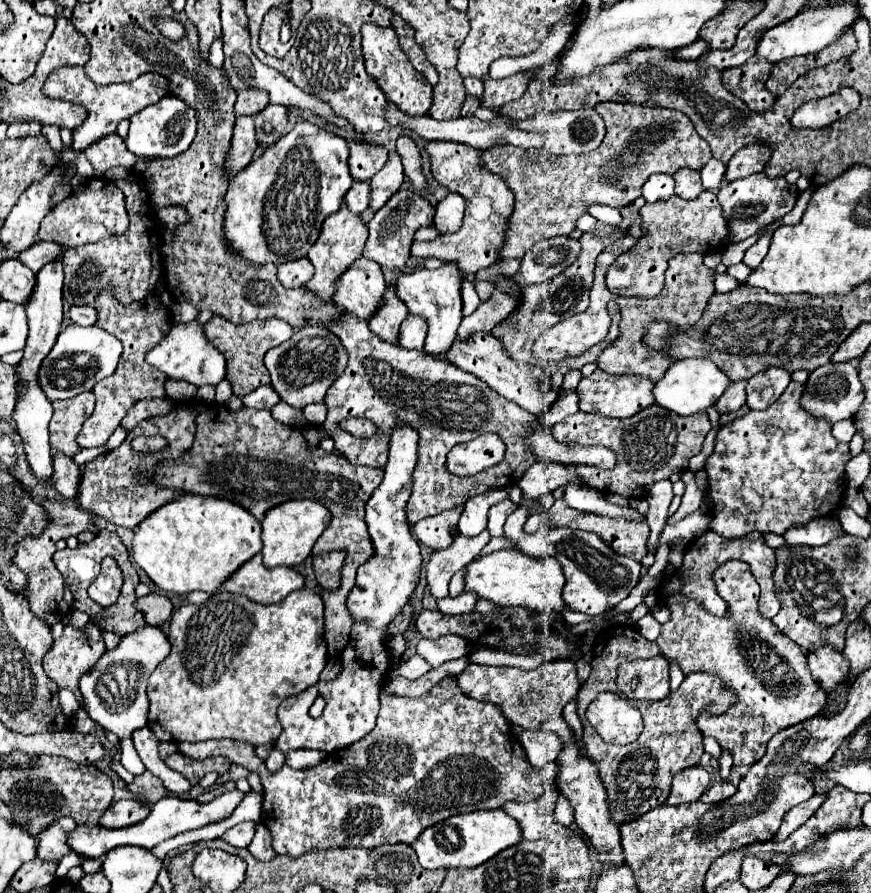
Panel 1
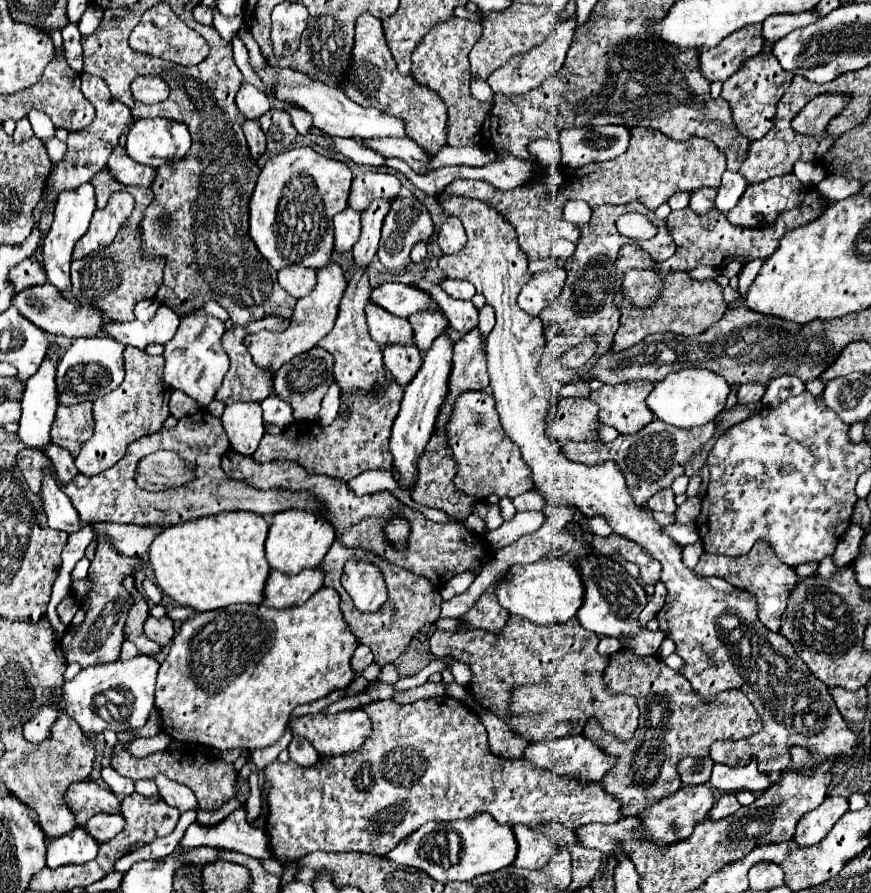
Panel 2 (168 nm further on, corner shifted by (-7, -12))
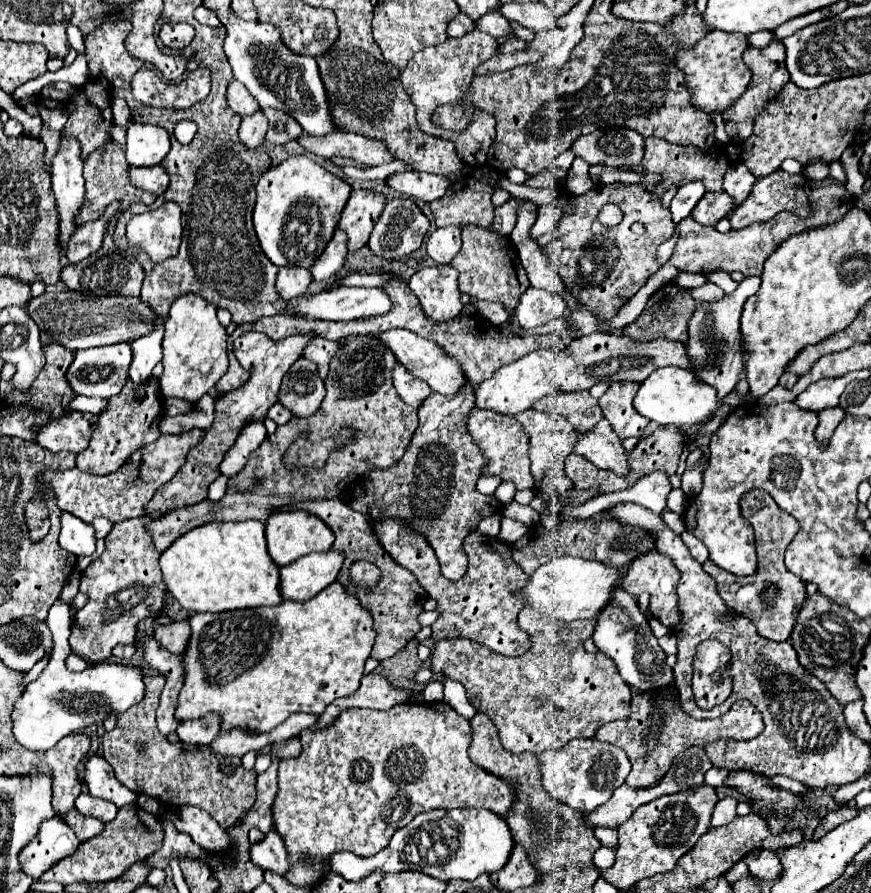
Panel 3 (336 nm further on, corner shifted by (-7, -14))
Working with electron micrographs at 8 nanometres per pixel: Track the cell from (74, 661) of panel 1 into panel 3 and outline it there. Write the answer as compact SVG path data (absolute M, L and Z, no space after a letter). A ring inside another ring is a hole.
M143 519L115 523L105 537L105 551L95 559L81 577L79 591L87 595L87 605L77 611L73 633L69 637L71 651L89 663L107 661L117 645L135 643L137 623L143 617L157 615L165 601L163 577L157 565L159 551L151 547Z

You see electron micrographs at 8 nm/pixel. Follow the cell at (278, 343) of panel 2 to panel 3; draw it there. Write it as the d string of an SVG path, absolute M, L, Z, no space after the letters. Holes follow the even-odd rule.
M257 331L243 333L241 337L235 339L233 353L235 353L237 361L249 369L251 377L243 387L239 387L237 391L231 391L231 395L225 395L223 399L215 401L215 421L207 429L203 443L199 447L191 449L191 453L187 455L187 463L181 467L181 471L171 481L167 481L163 487L159 487L159 491L147 505L149 517L157 519L157 517L163 517L167 511L207 499L209 483L213 483L219 477L219 463L223 461L227 447L231 447L231 443L235 441L235 435L239 435L239 427L243 427L243 419L263 419L265 417L267 407L271 407L277 401L277 393L279 393L283 375L303 355L303 349L313 339L315 339L315 335L303 333L303 335L293 335L287 339L273 341L265 333L257 333Z

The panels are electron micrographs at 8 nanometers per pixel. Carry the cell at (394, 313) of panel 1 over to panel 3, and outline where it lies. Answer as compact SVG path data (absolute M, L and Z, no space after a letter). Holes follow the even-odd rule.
M395 363L395 367L393 367L393 385L395 385L399 397L411 407L419 407L423 403L423 399L427 399L427 395L431 395L431 387L427 387L427 383L413 377L407 371L407 367L403 367L403 363Z

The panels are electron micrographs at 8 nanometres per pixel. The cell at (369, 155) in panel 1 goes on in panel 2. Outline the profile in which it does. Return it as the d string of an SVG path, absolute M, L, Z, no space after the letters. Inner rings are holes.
M369 171L353 179L349 207L355 209L357 213L363 213L367 205L371 205L371 201L375 199L393 201L399 195L399 189L401 189L401 183L393 173Z

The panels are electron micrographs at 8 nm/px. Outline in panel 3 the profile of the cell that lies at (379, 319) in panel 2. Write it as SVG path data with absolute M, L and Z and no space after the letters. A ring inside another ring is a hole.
M389 329L389 331L383 331L383 333L377 335L377 339L383 341L393 351L393 355L397 357L397 361L403 363L411 371L411 375L415 375L417 379L423 379L433 391L447 395L447 393L459 391L459 387L465 383L465 375L459 369L459 365L449 355L445 355L439 349L437 343L427 341L427 339L415 335L413 331L407 331L407 329Z

